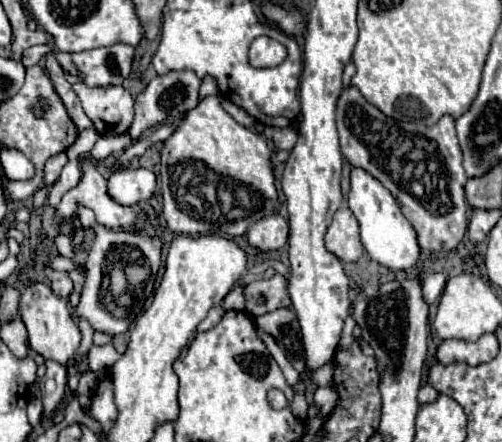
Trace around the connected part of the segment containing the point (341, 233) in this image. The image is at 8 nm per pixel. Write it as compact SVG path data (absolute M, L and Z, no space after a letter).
M341 206L325 234L325 246L343 262L355 262L363 254L359 240L359 224L347 206Z

